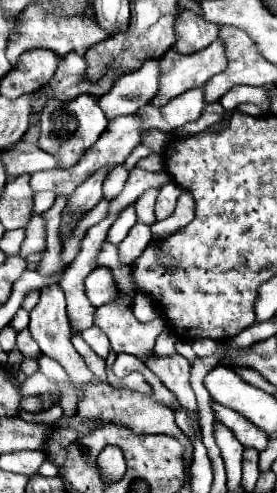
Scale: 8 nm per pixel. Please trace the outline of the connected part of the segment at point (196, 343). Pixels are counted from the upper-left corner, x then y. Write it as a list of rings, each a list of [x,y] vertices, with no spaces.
[[[199,338],[199,340],[193,340],[191,346],[193,346],[193,350],[195,350],[195,354],[197,354],[199,358],[207,358],[207,356],[215,354],[217,348],[223,346],[223,344],[215,342],[215,340],[203,340],[203,338]]]

